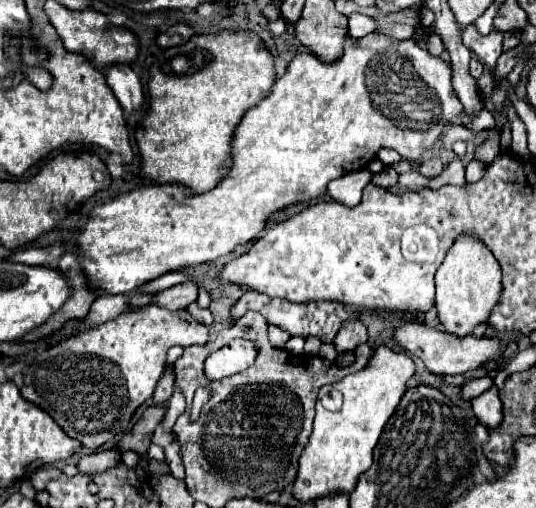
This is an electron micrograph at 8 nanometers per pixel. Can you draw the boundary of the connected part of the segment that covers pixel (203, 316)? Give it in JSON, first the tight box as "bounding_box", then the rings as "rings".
{"bounding_box":[188,303,214,325],"rings":[[[190,303],[190,305],[188,305],[188,313],[190,313],[196,321],[200,321],[202,325],[212,325],[212,321],[214,321],[210,309],[202,309],[202,307],[198,307],[196,303]]]}

